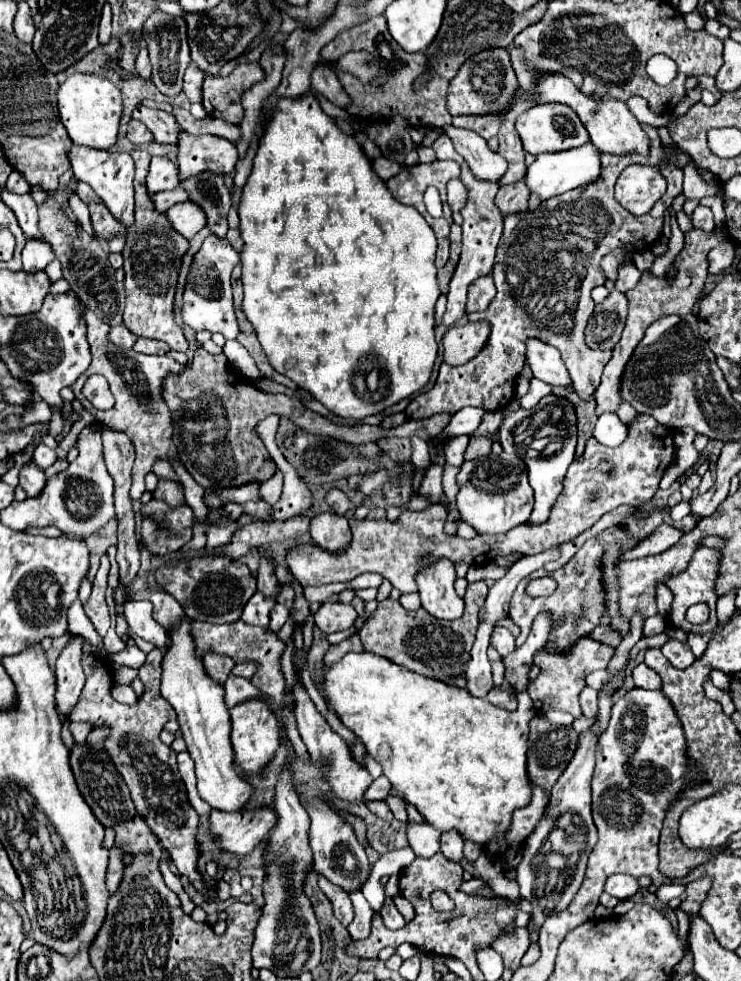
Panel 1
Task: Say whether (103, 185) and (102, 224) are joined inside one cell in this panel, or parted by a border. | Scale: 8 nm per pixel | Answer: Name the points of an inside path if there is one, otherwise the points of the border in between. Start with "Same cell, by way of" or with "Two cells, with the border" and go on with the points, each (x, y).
Two cells, with the border (80, 182), (86, 183), (86, 185), (89, 185), (94, 190), (94, 193), (106, 205), (107, 210), (110, 210), (110, 213), (126, 229)

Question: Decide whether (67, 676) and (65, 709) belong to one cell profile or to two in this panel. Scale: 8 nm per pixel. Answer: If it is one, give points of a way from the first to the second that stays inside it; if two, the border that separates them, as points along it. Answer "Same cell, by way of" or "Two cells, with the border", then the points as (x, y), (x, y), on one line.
Same cell, by way of (66, 689)

